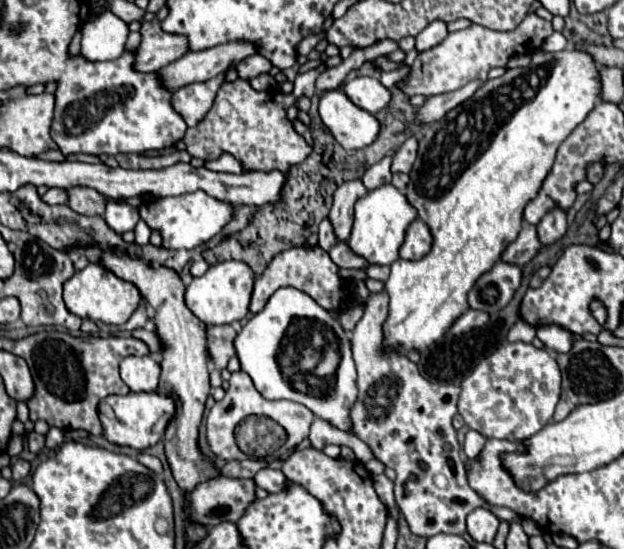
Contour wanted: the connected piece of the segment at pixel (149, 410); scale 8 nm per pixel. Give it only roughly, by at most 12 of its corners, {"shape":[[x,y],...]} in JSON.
{"shape":[[152,393],[100,401],[104,437],[144,451],[162,439],[174,401]]}

